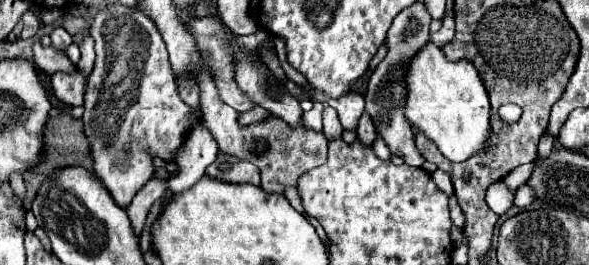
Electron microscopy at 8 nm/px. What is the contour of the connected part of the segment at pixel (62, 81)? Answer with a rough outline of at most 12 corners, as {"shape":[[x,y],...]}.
{"shape":[[55,73],[51,77],[57,99],[83,105],[85,77]]}

